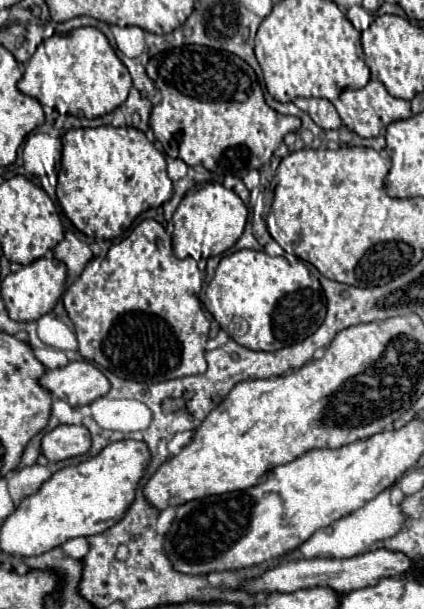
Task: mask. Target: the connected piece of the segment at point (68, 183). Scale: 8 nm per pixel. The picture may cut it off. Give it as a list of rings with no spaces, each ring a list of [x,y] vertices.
[[[135,127],[71,129],[63,135],[63,159],[57,175],[57,199],[69,221],[89,237],[115,239],[132,227],[137,215],[159,207],[173,195],[165,157]]]

